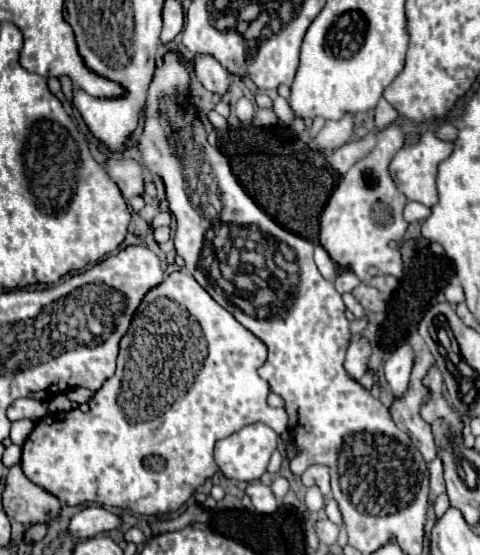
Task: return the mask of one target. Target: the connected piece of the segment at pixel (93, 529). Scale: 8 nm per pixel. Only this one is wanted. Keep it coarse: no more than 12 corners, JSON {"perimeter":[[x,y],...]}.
{"perimeter":[[104,507],[78,511],[68,525],[74,539],[102,535],[120,525]]}

